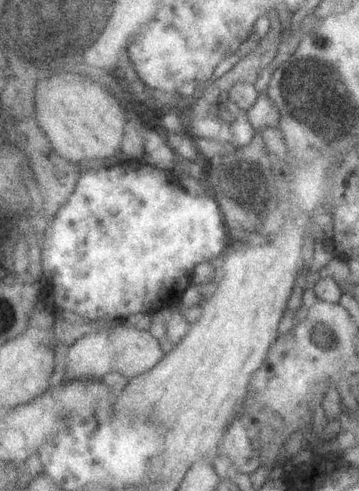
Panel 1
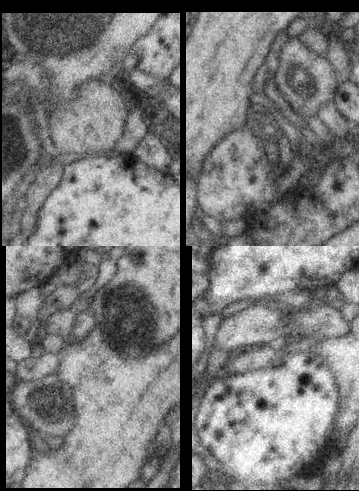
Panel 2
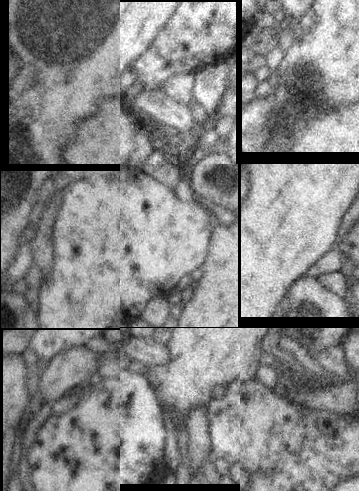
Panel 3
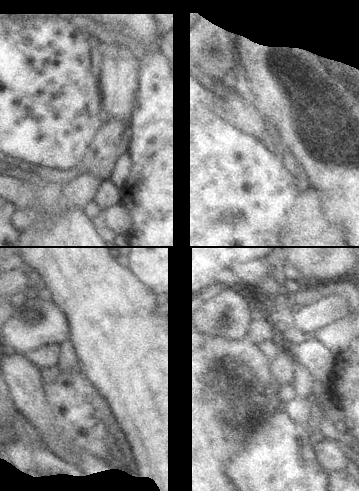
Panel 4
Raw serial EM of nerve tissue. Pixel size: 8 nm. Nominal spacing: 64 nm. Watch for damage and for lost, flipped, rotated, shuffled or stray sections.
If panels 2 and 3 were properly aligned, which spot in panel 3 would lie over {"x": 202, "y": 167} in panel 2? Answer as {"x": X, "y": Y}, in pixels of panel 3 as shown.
{"x": 214, "y": 412}

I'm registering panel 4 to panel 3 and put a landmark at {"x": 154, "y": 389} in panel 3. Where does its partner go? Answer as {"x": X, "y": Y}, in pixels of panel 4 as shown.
{"x": 53, "y": 169}

